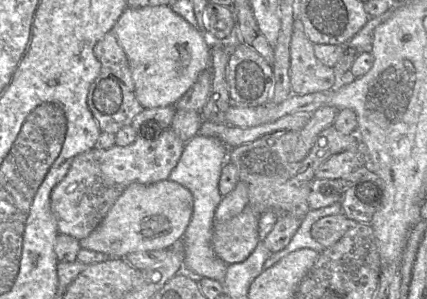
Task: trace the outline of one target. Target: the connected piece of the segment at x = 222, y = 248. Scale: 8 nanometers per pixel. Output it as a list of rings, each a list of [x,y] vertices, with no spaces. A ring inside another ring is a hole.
[[[246,207],[237,216],[214,225],[211,245],[227,265],[245,261],[259,241],[260,214]]]

